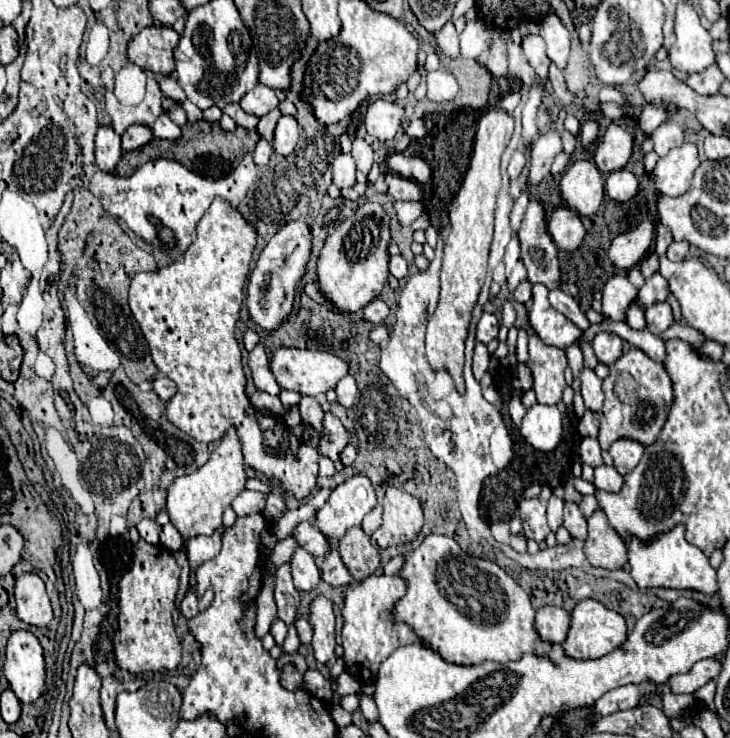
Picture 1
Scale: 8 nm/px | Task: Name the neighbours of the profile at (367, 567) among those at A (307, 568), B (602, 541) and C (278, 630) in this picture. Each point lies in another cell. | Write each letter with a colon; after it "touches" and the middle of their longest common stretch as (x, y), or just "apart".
A: apart
B: apart
C: apart

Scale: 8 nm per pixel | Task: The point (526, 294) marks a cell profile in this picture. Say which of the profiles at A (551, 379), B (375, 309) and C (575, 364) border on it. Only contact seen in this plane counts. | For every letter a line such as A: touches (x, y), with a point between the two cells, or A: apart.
A: touches (548, 344)
B: apart
C: touches (570, 344)

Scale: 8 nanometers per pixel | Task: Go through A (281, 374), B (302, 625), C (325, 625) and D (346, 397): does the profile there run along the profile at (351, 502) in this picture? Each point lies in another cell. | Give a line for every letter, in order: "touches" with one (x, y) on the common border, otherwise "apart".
A: apart
B: apart
C: apart
D: apart

